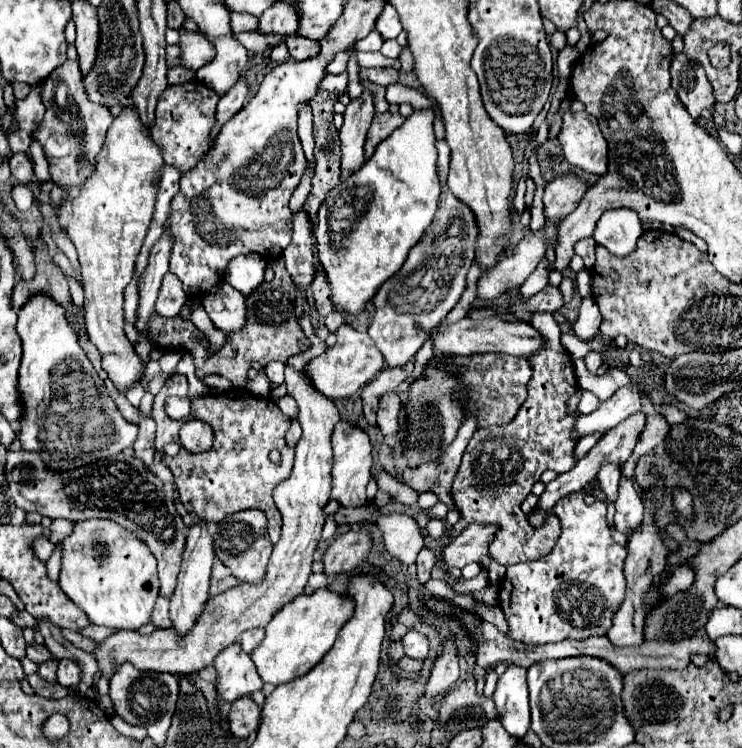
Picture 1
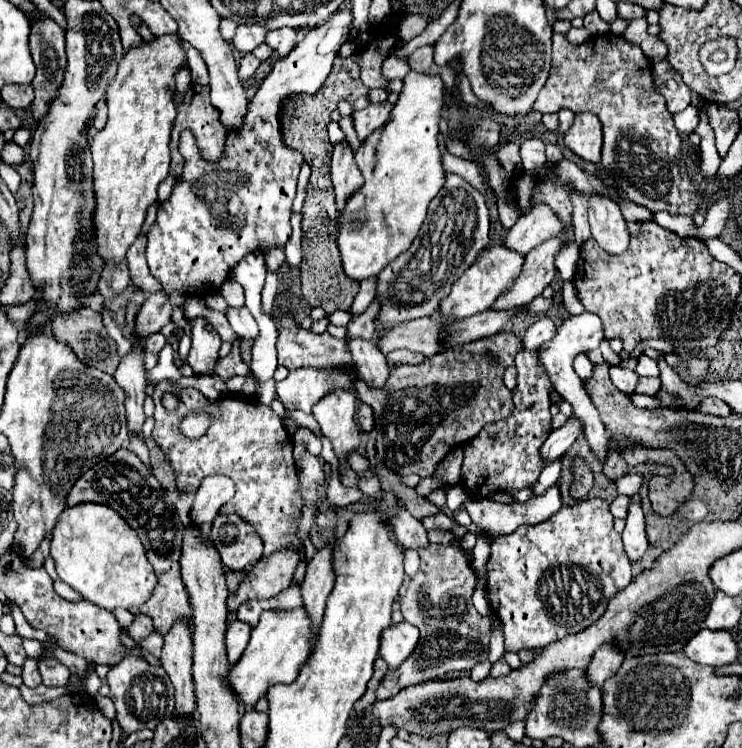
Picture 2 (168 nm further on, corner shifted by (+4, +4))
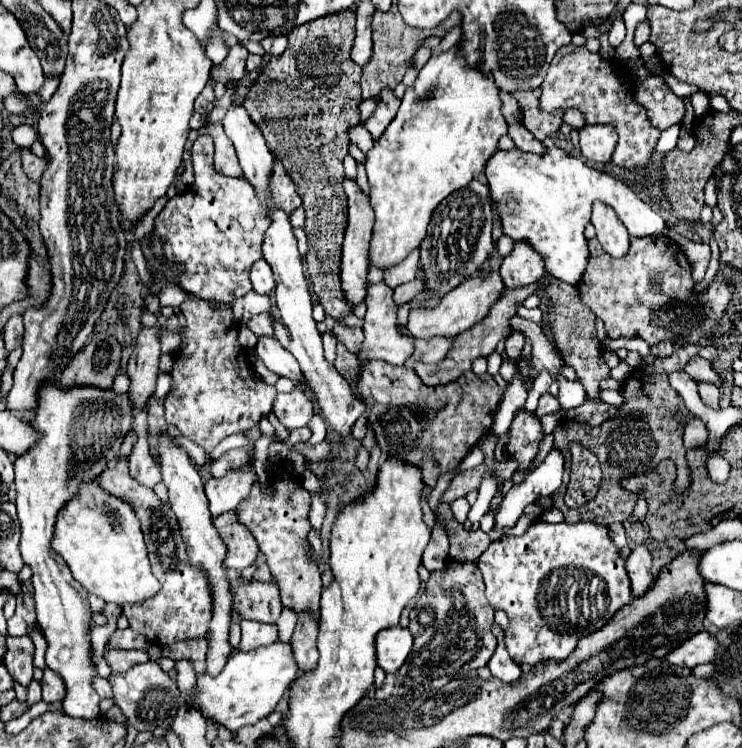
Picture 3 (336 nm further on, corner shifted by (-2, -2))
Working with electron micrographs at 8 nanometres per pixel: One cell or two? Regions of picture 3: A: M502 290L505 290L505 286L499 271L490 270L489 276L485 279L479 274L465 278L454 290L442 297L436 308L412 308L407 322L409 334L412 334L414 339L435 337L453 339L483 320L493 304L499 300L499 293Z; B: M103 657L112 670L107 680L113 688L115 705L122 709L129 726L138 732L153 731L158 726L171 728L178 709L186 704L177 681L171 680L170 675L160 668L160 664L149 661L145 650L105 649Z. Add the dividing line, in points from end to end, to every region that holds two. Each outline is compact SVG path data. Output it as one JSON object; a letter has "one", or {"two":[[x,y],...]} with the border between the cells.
{"A":"one","B":{"two":[[148,661],[133,665],[125,671],[112,673]]}}

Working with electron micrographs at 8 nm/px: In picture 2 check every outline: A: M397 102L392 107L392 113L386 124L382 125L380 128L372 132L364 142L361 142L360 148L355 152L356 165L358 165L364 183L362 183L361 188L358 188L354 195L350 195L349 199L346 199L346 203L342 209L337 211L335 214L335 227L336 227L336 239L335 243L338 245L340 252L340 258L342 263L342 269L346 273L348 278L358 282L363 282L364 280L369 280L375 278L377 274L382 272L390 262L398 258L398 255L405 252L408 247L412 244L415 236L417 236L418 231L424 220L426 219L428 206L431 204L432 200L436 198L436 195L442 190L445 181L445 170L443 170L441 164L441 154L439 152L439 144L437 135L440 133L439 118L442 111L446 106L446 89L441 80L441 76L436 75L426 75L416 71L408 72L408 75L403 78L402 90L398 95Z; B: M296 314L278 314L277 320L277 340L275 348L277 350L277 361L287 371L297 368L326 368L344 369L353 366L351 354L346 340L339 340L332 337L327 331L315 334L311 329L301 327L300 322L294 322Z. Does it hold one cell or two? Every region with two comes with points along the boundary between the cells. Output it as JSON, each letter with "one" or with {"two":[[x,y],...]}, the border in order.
{"A":"one","B":"one"}

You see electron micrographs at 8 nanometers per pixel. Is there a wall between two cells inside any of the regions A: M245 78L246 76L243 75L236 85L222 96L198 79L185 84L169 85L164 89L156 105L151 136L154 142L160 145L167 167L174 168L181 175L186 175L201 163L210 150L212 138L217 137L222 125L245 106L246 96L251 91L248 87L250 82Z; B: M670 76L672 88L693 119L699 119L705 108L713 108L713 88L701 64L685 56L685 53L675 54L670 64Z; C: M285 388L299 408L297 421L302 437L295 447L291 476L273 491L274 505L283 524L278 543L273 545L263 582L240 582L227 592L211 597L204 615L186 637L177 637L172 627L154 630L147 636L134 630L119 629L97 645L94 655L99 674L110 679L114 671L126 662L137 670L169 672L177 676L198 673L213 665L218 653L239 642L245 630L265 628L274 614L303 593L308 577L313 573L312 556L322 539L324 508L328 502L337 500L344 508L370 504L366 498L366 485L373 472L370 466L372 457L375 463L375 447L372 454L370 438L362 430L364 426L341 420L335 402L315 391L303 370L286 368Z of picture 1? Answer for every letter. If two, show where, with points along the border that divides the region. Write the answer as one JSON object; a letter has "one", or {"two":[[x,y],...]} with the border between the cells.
{"A":{"two":[[221,96],[216,105],[216,123],[212,129],[212,137]]},"B":"one","C":{"two":[[340,418],[333,426],[330,437],[332,448],[331,498]]}}

